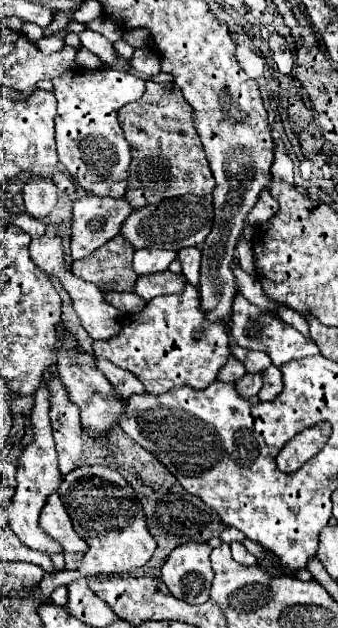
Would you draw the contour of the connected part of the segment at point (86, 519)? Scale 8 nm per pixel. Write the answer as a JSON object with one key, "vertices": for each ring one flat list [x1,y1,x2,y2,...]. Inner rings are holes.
{"vertices":[[102,465,76,467,62,479,58,495,74,523,74,529,90,543,90,549,84,555,82,567,78,569,78,577,70,577,70,571,66,571,64,575,62,571,56,571,54,575,44,575,40,583,40,591,42,591,40,597,44,601,50,603,48,595,58,585,68,585,70,581,88,577,88,575,128,573,150,561,156,549,154,537,148,533,142,505,134,497,134,491,130,491,130,485,126,483,126,479,118,475,118,471]]}

